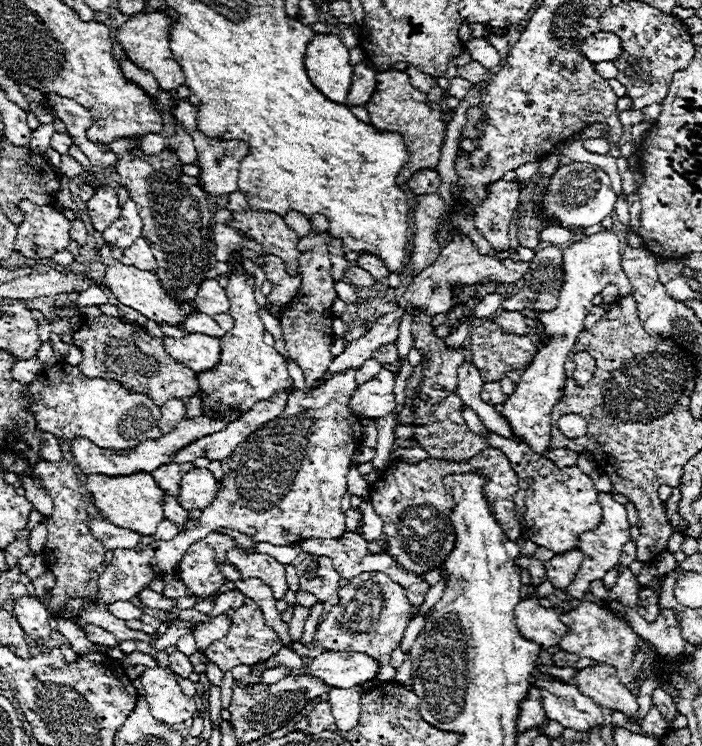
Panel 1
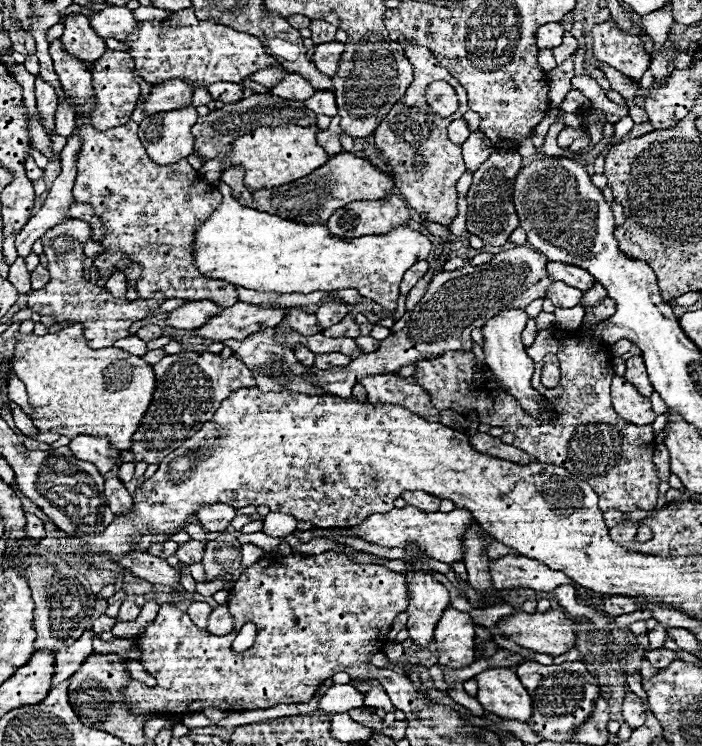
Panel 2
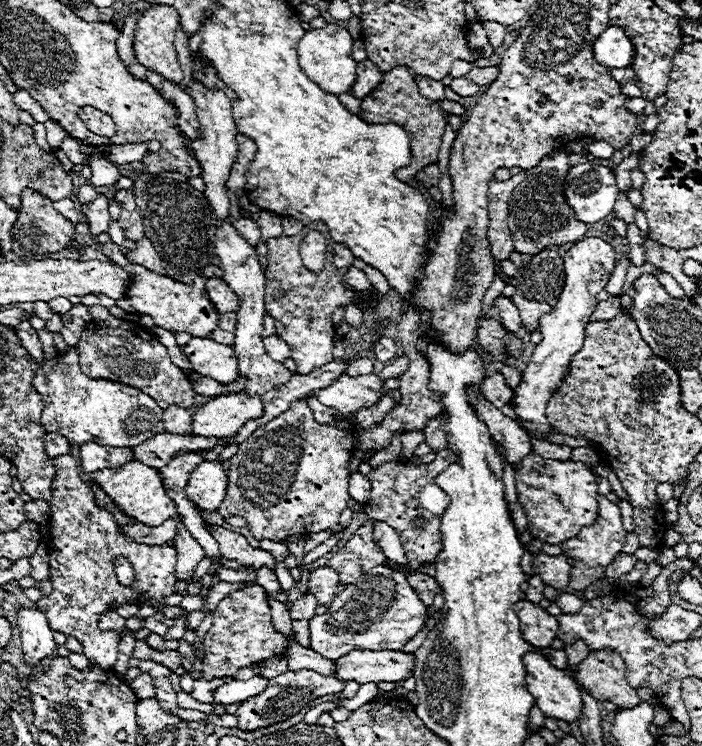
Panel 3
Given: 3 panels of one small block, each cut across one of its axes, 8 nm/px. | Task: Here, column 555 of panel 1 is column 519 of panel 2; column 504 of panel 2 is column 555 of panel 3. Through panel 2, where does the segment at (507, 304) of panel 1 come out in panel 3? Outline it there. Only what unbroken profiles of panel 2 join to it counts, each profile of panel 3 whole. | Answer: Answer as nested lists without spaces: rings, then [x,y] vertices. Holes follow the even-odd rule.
[[[542,250],[540,254],[532,256],[528,266],[518,270],[516,294],[510,300],[518,308],[522,324],[528,328],[528,332],[538,328],[540,316],[544,316],[544,314],[548,314],[548,312],[552,312],[556,308],[562,286],[564,286],[564,262],[562,262],[562,256],[558,252],[554,252],[554,250]]]

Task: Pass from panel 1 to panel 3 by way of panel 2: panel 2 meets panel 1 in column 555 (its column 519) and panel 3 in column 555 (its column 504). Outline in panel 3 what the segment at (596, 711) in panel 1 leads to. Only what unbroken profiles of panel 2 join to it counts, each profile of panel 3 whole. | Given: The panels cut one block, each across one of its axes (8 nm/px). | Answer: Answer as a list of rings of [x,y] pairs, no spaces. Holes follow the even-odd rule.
[[[526,654],[526,682],[530,694],[534,694],[536,706],[556,720],[576,722],[582,714],[582,694],[574,678],[564,670],[554,668],[544,656]]]

